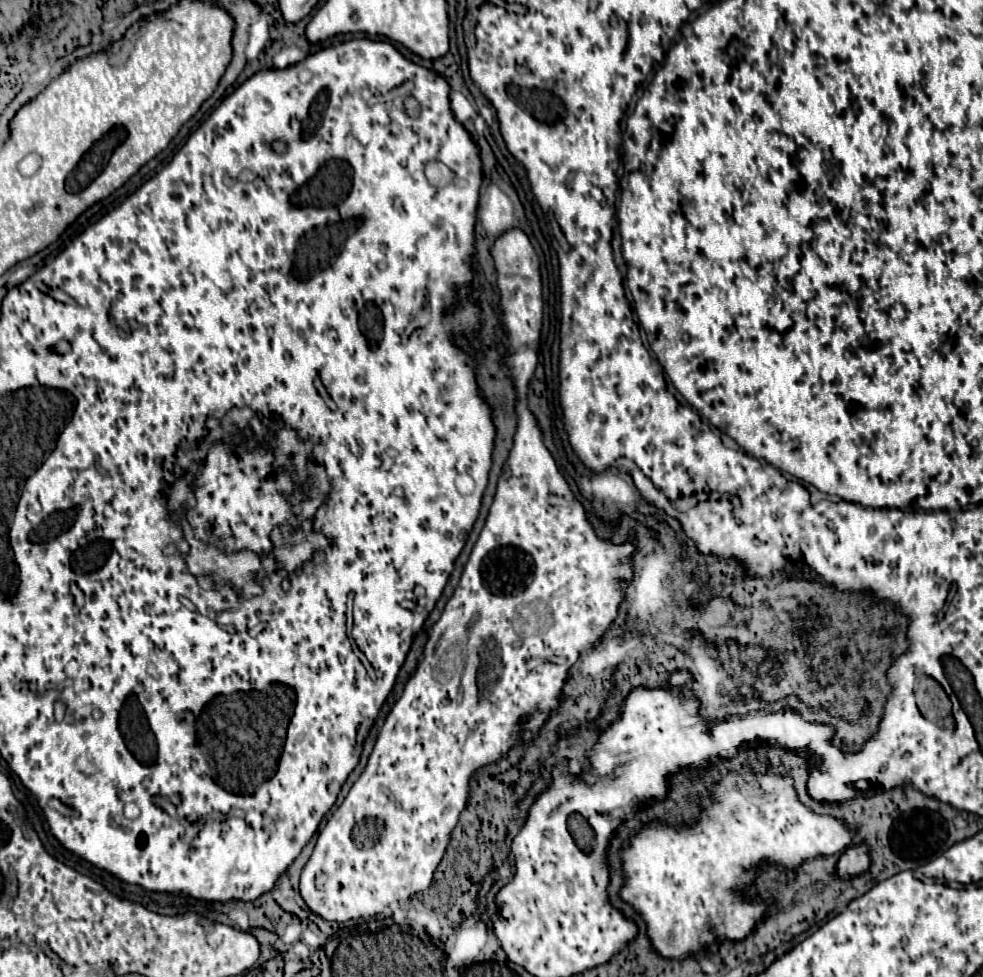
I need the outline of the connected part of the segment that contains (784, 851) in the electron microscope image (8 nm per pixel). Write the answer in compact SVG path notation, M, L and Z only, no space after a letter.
M767 769L765 775L751 775L747 771L729 773L717 785L715 803L703 811L697 825L675 831L659 823L651 823L633 839L633 843L623 851L627 885L621 897L631 903L645 919L649 937L653 939L653 949L661 957L683 959L685 955L699 951L703 945L713 943L717 937L743 939L749 933L749 927L753 927L757 919L763 919L763 903L741 899L733 891L737 887L749 885L755 879L753 867L757 861L773 859L793 869L817 855L835 855L849 843L851 833L847 827L843 827L833 817L811 813L803 803L797 801L791 779L783 779L773 769Z

